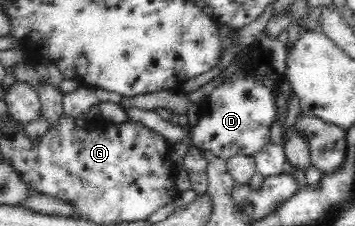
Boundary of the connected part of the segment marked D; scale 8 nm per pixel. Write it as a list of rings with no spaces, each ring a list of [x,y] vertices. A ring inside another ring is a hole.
[[[267,27],[261,30],[252,43],[243,45],[234,56],[233,63],[239,64],[239,69],[231,76],[223,77],[204,103],[199,104],[198,120],[191,127],[183,126],[178,130],[169,120],[163,120],[156,112],[137,109],[137,107],[127,108],[127,115],[129,115],[132,122],[141,123],[145,127],[156,131],[167,139],[170,144],[188,139],[189,145],[203,149],[205,152],[211,152],[224,160],[237,154],[253,157],[269,143],[269,131],[271,131],[272,123],[278,119],[278,106],[276,105],[276,95],[274,93],[277,91],[279,84],[283,83],[285,79],[285,49],[286,45],[277,38],[272,37],[268,33]]]

